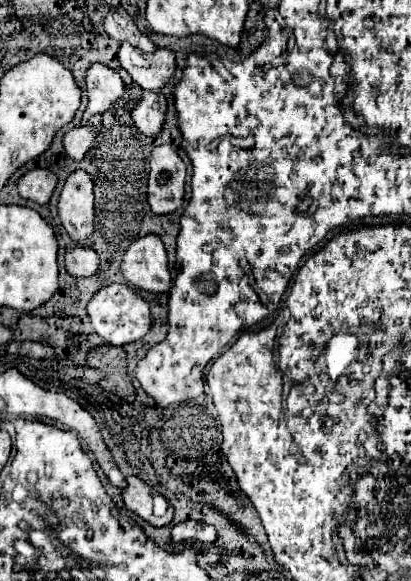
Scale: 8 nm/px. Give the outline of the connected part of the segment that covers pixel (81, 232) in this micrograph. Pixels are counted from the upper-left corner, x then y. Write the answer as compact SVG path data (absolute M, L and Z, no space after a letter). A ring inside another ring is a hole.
M87 172L69 174L59 198L59 220L73 240L85 240L95 232L95 194Z

